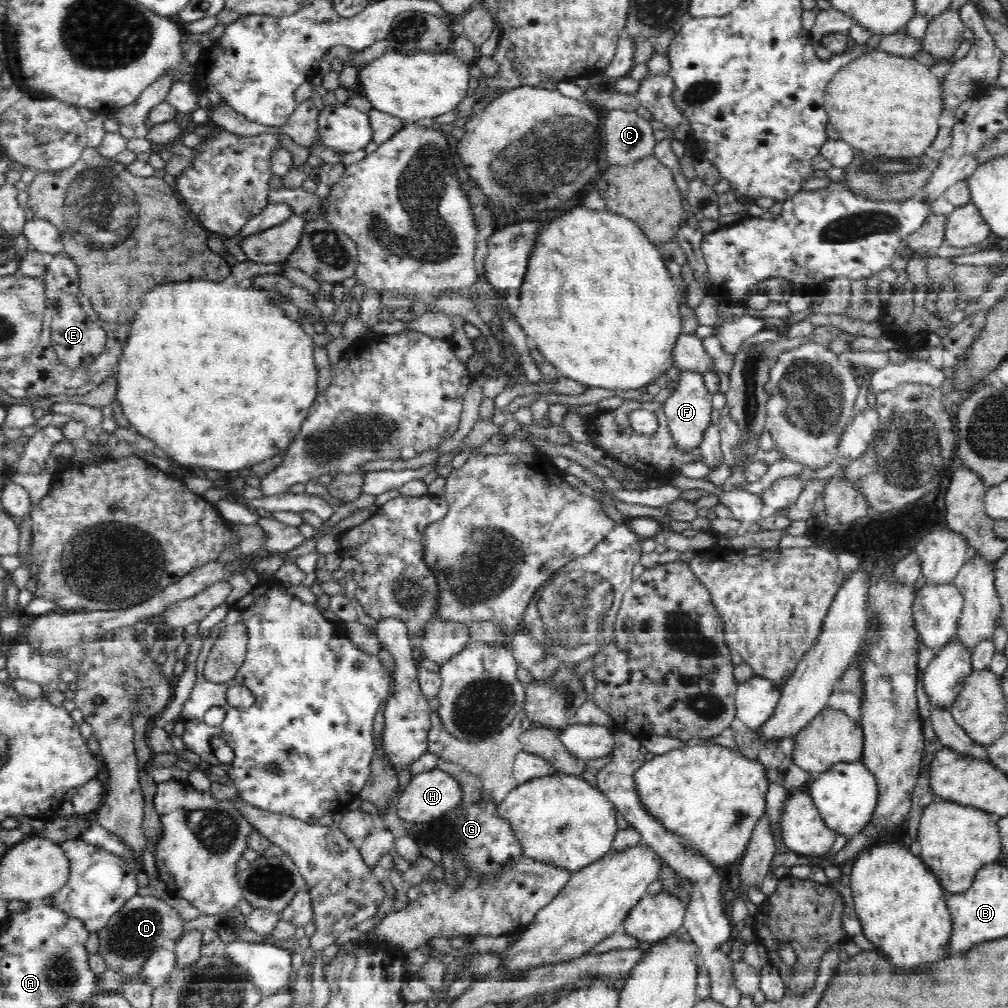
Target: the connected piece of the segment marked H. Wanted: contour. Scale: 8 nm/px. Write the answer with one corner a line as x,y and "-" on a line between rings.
440,769
418,772
398,796
396,816
408,823
433,823
462,802
462,786
448,773

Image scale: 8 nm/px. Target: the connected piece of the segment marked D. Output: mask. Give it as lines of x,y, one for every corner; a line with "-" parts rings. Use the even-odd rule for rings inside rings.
152,895
132,896
106,924
106,928
98,930
101,943
98,954
100,954
108,969
121,970
122,978
126,975
138,976
144,962
155,952
162,948
166,942
177,941
182,936
184,919
162,899

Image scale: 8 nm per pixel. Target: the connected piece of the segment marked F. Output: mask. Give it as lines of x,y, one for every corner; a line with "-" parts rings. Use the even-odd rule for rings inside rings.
683,370
680,373
678,386
663,403
665,420
674,442
682,451
692,451
698,448
705,435
706,428
711,423
710,414
713,410
713,394
708,391
702,373

